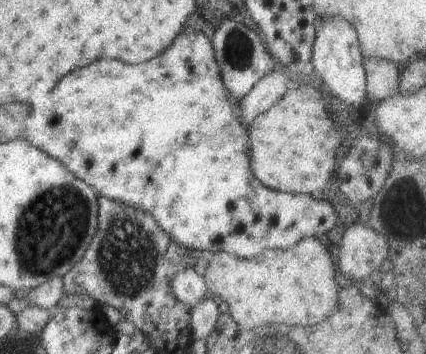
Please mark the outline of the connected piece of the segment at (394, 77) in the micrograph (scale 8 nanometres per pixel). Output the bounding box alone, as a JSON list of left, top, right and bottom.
[363,57,401,105]

